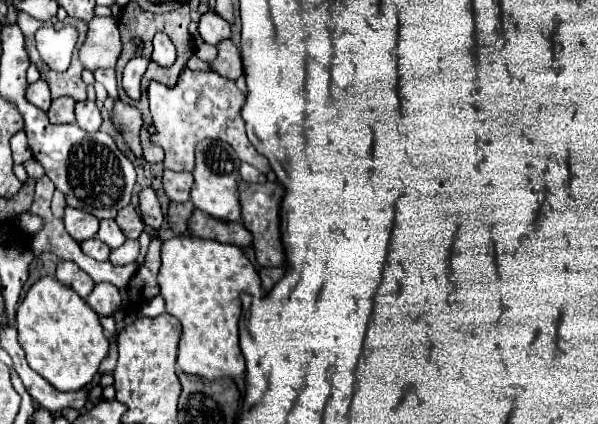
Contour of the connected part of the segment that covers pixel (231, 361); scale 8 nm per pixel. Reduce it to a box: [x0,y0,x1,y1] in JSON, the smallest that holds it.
[158,236,260,378]

